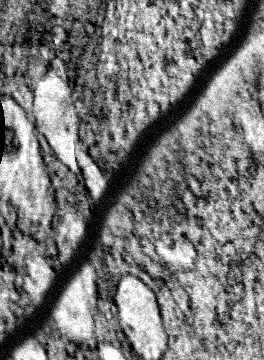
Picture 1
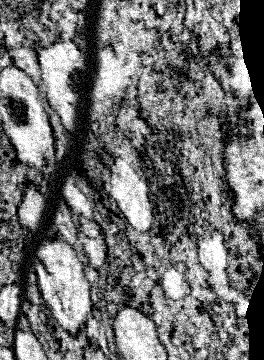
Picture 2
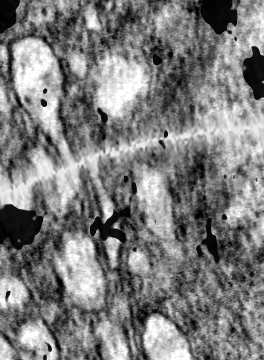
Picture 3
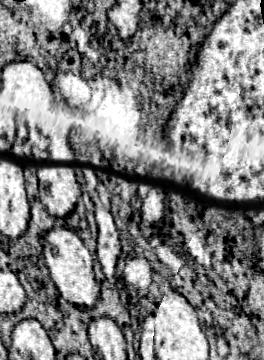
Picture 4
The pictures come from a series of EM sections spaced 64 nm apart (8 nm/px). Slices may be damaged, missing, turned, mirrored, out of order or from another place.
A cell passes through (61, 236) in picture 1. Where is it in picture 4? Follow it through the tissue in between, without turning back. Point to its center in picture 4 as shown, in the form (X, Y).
(58, 187)

